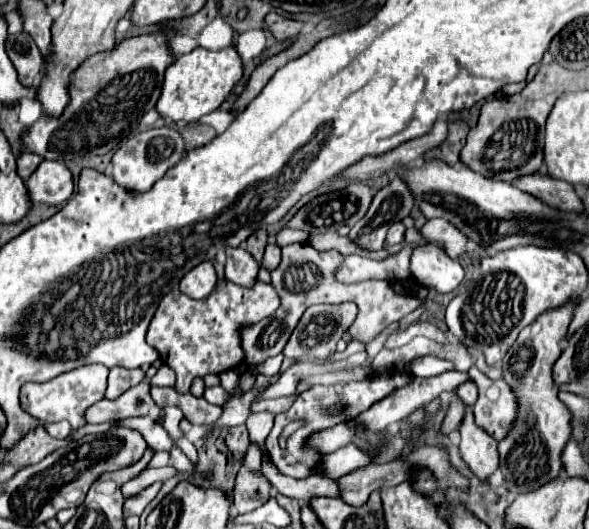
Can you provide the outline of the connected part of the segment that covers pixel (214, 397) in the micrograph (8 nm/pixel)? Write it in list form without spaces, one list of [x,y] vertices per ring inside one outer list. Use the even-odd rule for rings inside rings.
[[[207,387],[203,397],[205,397],[209,403],[219,405],[219,407],[225,407],[225,405],[233,399],[233,397],[231,397],[231,393],[227,393],[223,387]]]

